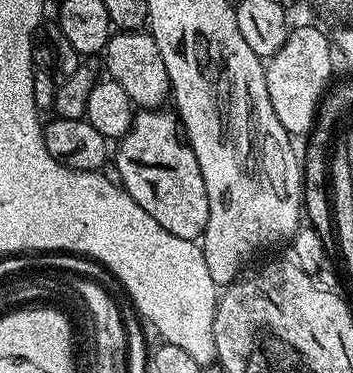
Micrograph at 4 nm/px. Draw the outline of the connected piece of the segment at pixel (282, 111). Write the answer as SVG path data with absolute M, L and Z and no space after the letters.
M306 24L303 28L291 27L284 46L265 61L268 78L268 98L272 98L272 110L291 137L305 137L319 118L319 105L332 84L335 53L332 40L318 28Z

